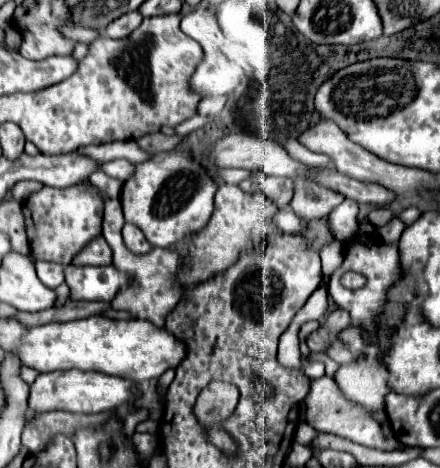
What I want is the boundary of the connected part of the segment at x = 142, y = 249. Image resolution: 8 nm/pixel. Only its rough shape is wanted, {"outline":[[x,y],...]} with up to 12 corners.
{"outline":[[124,224],[122,238],[130,252],[148,254],[152,244],[134,224]]}

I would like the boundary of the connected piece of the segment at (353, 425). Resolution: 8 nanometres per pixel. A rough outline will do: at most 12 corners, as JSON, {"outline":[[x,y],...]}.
{"outline":[[330,376],[310,380],[306,422],[318,432],[386,450],[378,422]]}

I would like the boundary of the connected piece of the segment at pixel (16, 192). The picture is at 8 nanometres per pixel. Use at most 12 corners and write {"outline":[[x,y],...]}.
{"outline":[[33,180],[17,182],[11,192],[14,200],[22,202],[42,189]]}

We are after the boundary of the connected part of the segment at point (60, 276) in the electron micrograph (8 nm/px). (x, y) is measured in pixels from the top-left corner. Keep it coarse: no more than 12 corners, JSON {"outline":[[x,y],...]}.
{"outline":[[36,262],[38,278],[48,288],[64,284],[64,264]]}

